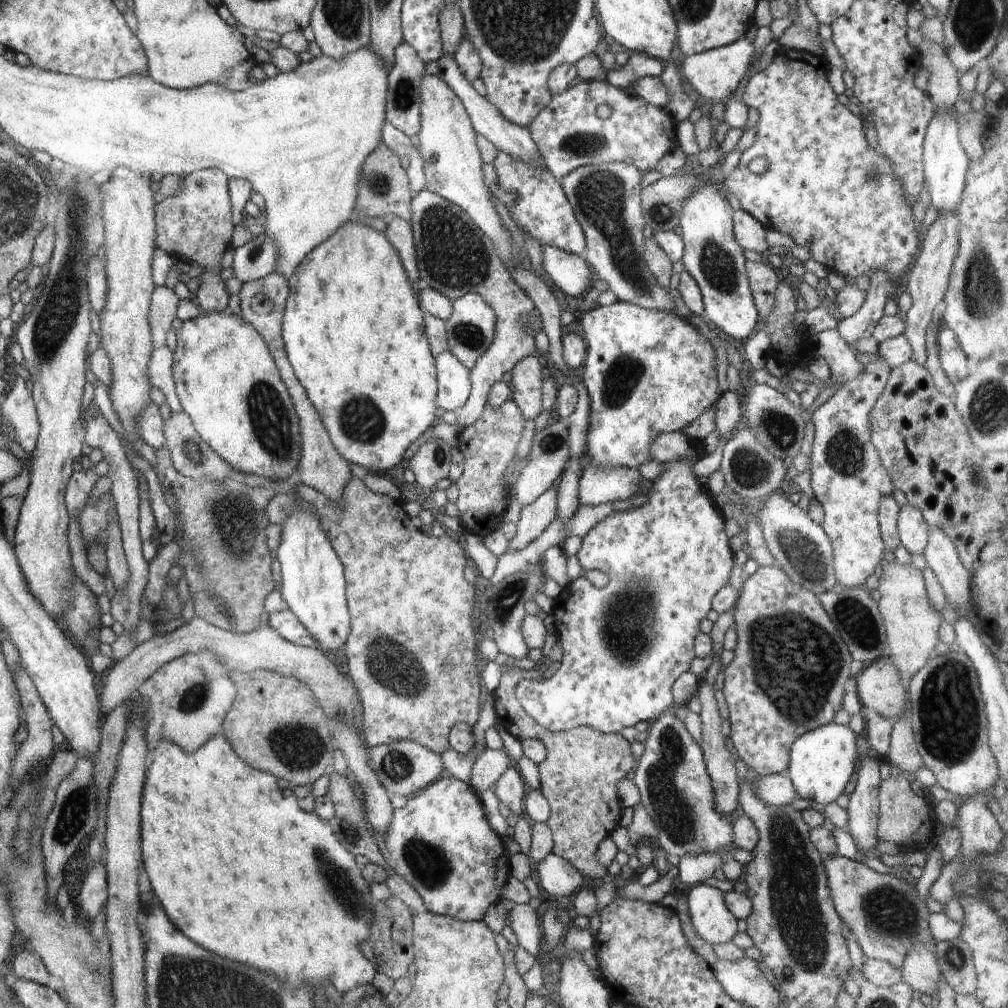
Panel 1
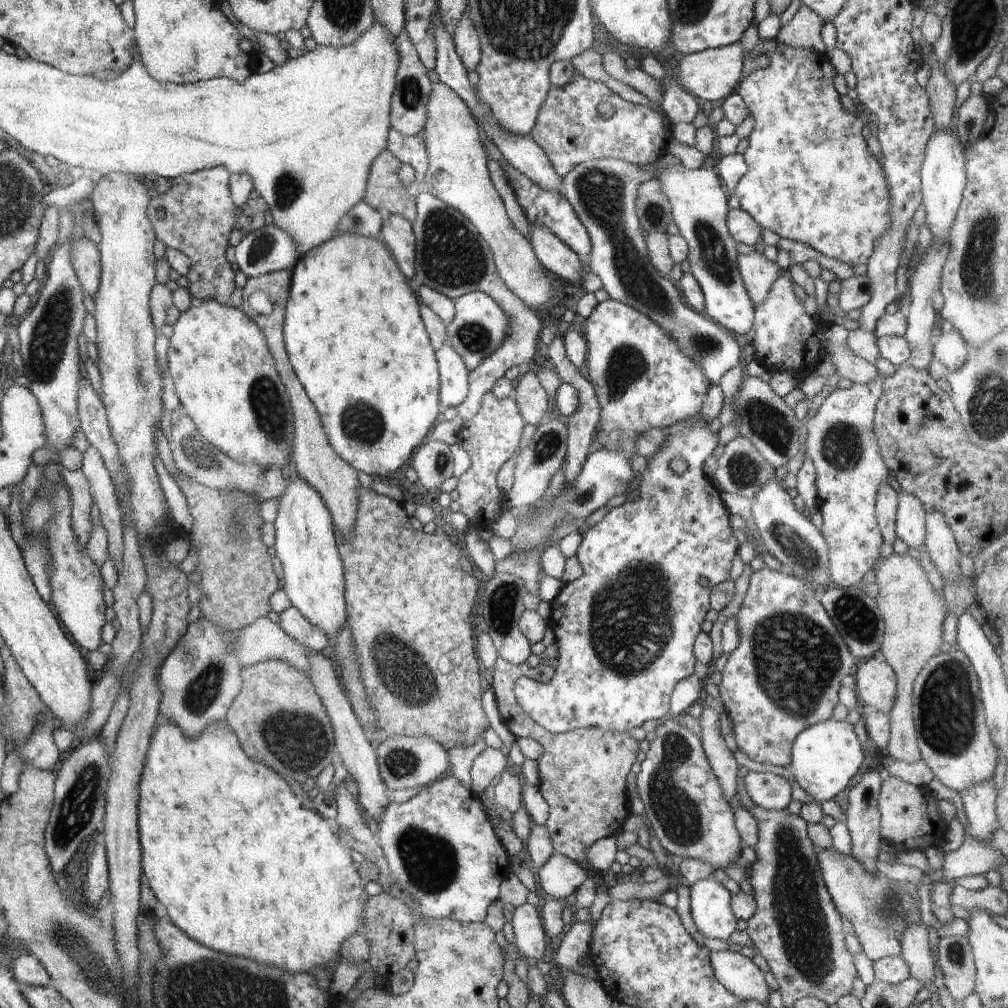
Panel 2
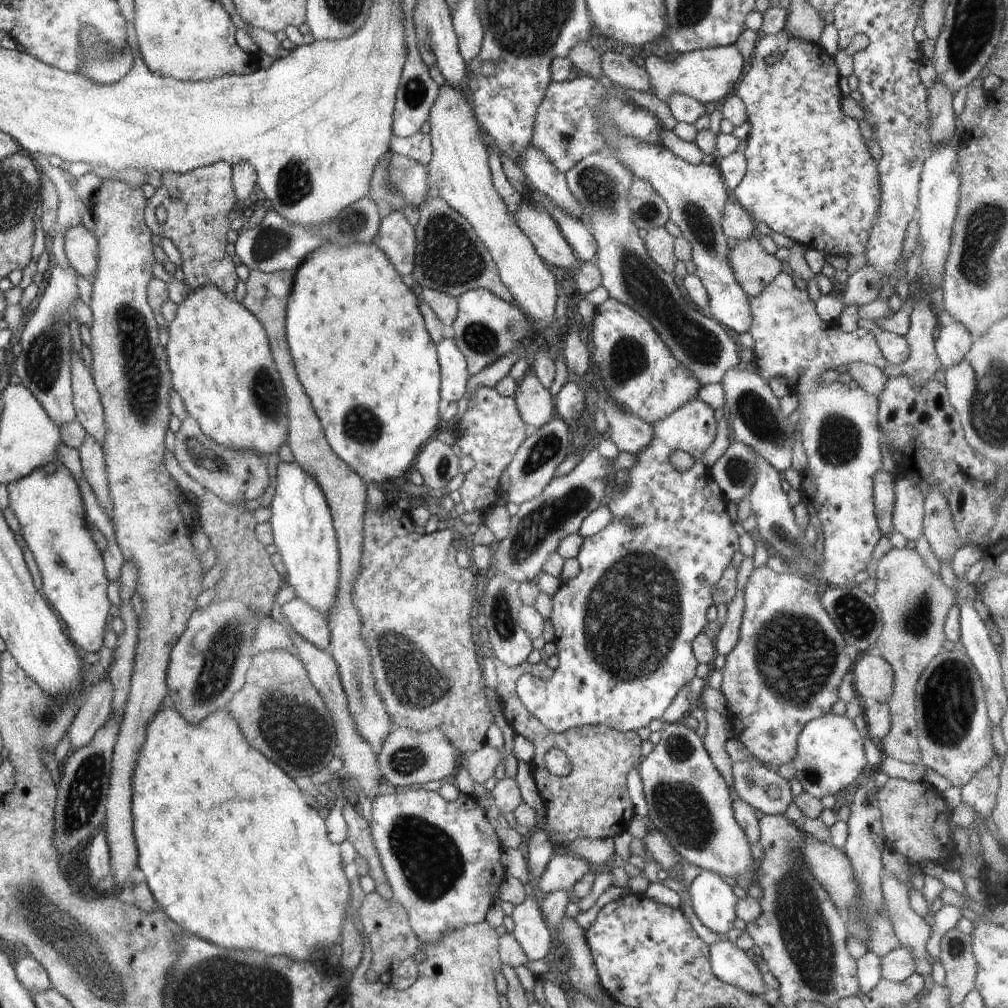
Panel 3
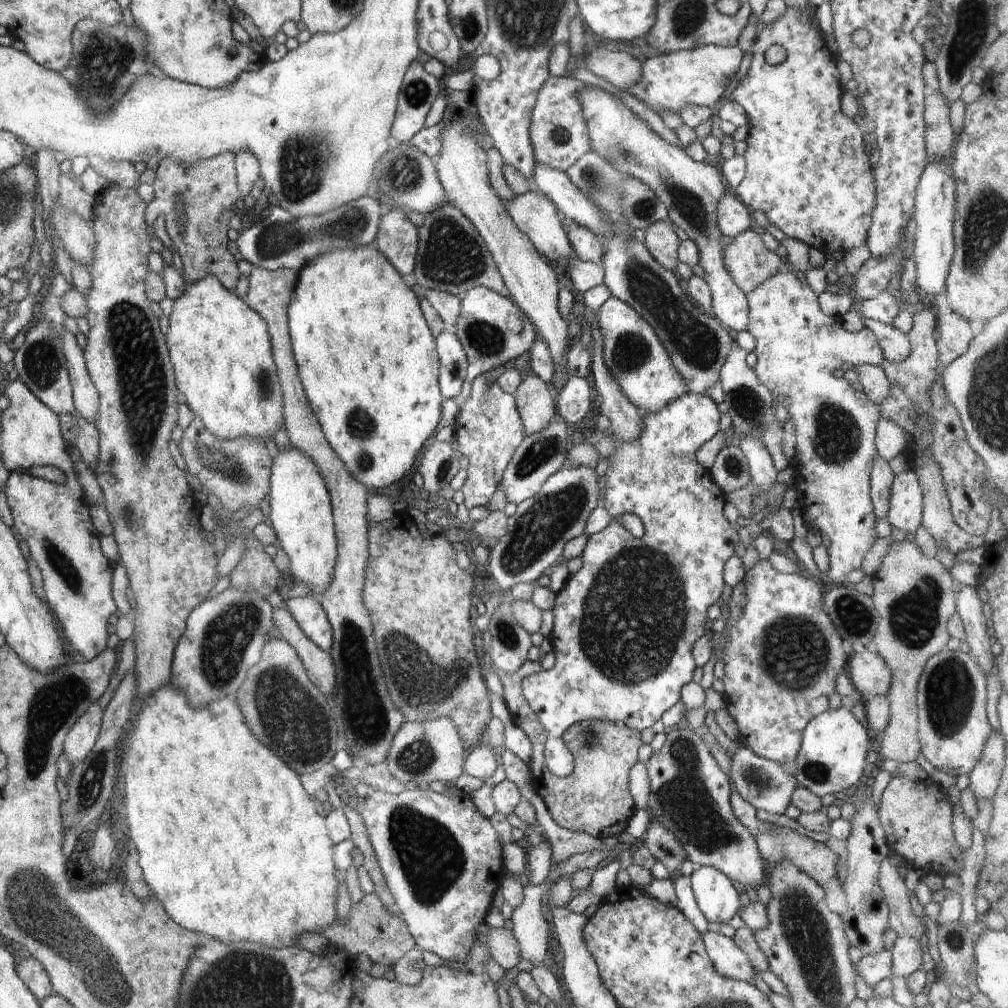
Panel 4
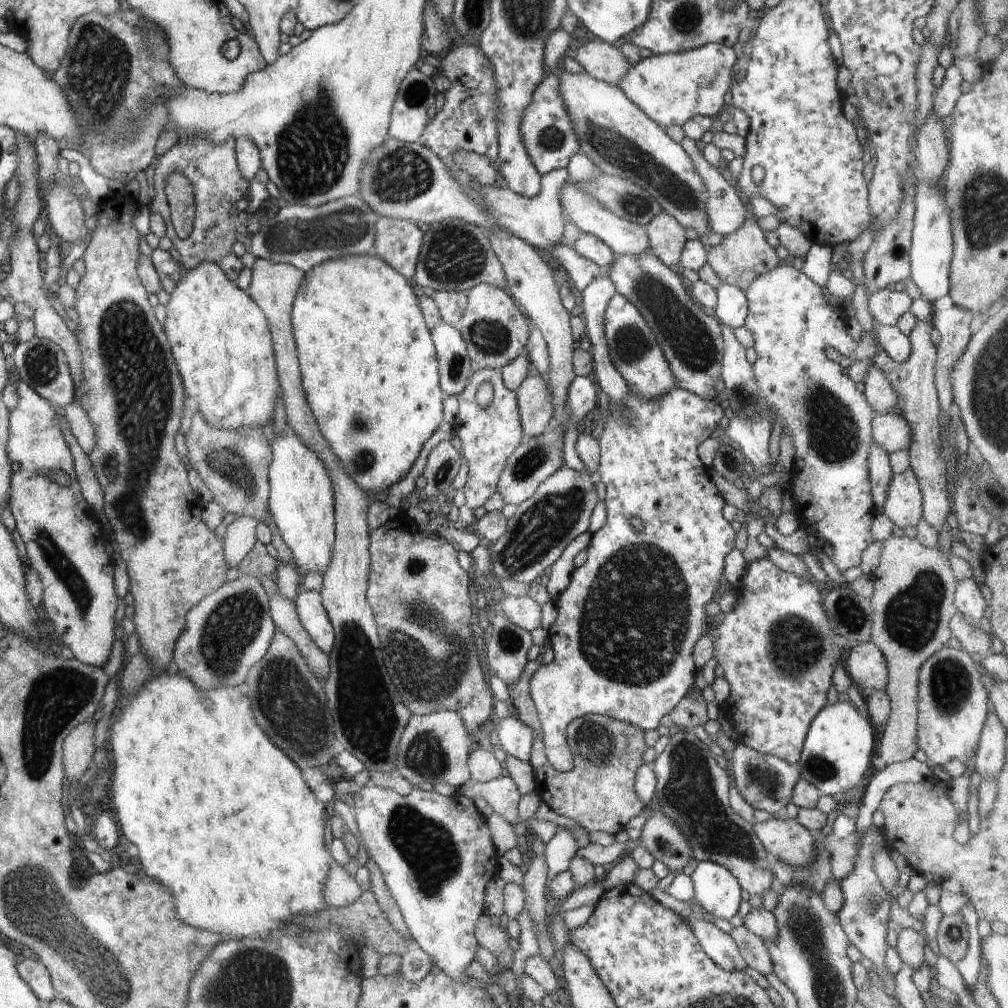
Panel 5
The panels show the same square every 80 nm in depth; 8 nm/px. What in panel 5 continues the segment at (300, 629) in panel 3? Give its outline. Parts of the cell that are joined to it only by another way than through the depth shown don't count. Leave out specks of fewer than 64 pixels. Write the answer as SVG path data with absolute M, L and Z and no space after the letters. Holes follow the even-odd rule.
M302 590L293 602L304 630L316 646L329 655L334 646L335 633L322 605L320 592Z

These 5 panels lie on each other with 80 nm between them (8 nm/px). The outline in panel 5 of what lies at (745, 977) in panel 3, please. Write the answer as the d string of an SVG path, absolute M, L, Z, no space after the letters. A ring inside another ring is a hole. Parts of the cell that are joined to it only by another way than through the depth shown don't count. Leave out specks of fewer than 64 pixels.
M653 889L649 894L662 906L676 912L680 920L690 926L696 942L700 944L704 953L712 958L712 962L716 962L722 970L727 972L744 972L746 962L742 960L730 934L719 930L706 917L700 918L692 910L690 903L676 900L659 889Z

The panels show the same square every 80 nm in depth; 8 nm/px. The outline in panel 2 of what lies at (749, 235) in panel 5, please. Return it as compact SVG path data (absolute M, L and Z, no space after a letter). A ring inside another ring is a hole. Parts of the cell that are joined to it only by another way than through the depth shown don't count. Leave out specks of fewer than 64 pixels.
M761 248L749 255L739 255L737 263L752 302L756 307L764 304L774 281L783 273L783 270L776 263L766 259Z

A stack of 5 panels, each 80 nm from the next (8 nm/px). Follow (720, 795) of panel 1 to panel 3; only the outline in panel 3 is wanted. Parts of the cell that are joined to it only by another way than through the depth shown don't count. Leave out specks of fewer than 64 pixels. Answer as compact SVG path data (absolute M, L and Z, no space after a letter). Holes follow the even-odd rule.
M705 709L706 732L701 737L706 752L710 755L711 761L719 770L722 778L730 787L735 784L733 779L732 758L725 749L725 744L729 741L726 735L726 728L731 728L728 717L718 714L715 710Z

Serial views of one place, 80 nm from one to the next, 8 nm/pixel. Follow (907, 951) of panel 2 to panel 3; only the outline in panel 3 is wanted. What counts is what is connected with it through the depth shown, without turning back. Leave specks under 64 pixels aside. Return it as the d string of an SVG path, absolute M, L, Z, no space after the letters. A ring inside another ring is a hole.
M885 871L881 889L895 935L899 944L910 951L915 972L923 977L932 974L932 964L928 961L927 951L931 928L924 918L910 907L909 885L903 884L894 874Z

